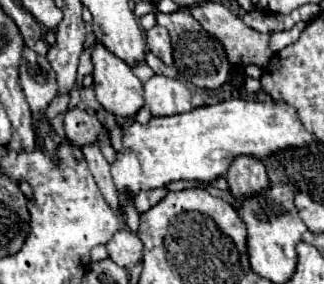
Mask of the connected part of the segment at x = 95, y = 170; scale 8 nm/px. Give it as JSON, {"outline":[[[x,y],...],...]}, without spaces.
{"outline":[[[87,143],[87,145],[83,145],[81,149],[83,149],[85,161],[87,161],[87,165],[89,165],[89,171],[91,171],[91,175],[95,177],[95,183],[97,183],[97,187],[101,189],[105,201],[107,201],[111,207],[119,209],[119,191],[115,189],[115,185],[113,185],[113,181],[111,181],[109,163],[107,163],[107,159],[103,157],[103,153],[99,151],[97,143]]]}

